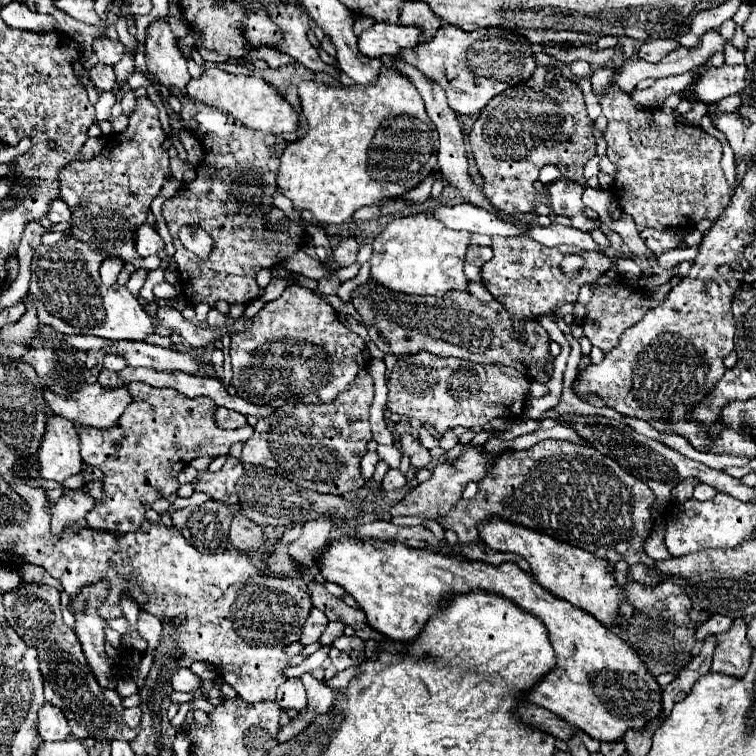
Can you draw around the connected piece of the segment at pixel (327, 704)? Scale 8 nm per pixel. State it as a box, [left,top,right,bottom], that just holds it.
[278,672,338,742]

